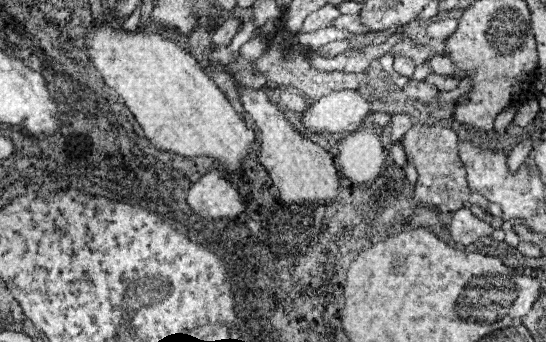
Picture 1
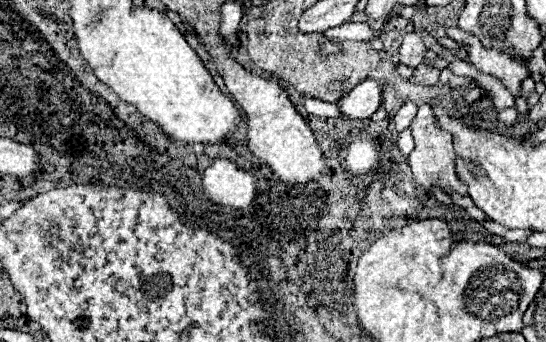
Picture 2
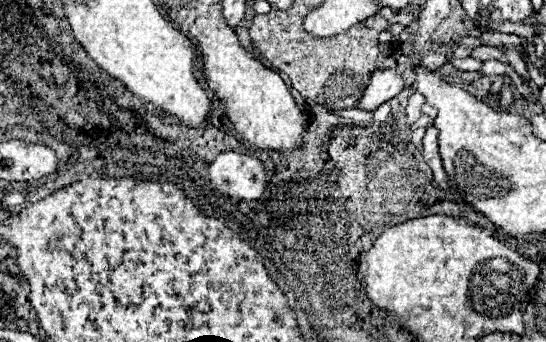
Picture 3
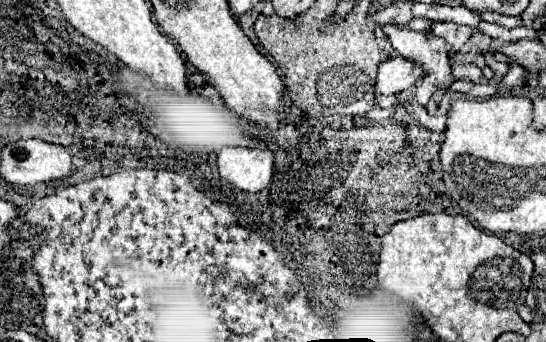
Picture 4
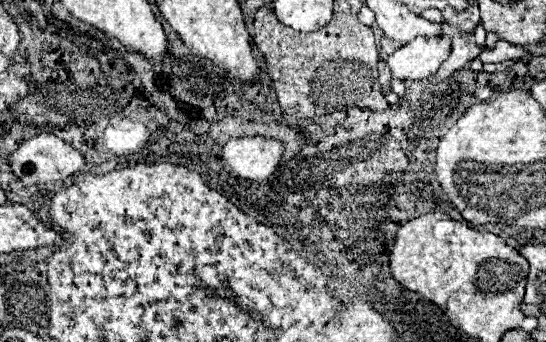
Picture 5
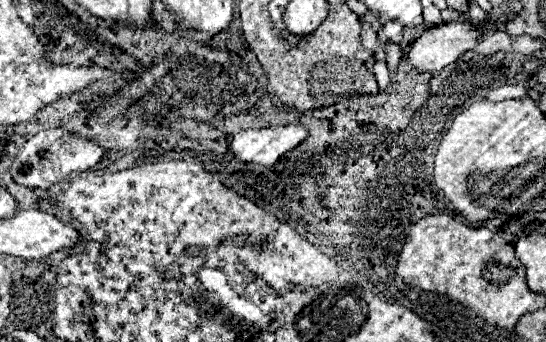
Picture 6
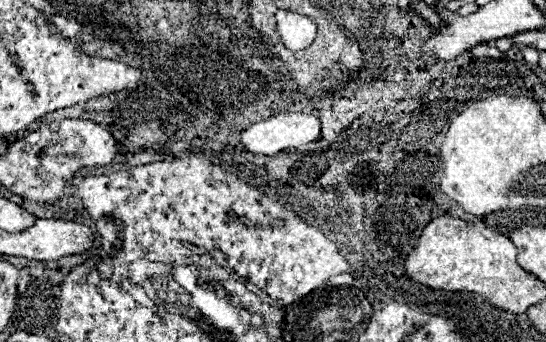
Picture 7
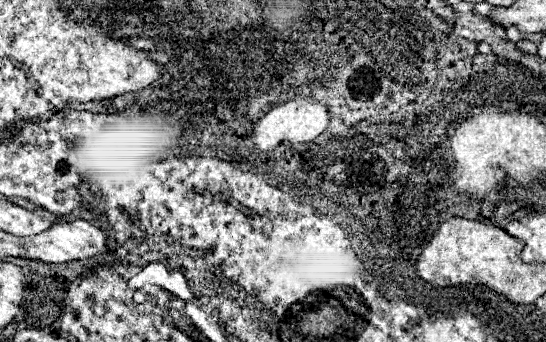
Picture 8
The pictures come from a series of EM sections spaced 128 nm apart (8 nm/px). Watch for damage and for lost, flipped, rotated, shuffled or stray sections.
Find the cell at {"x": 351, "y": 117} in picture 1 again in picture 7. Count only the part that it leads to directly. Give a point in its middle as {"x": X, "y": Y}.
{"x": 496, "y": 21}

